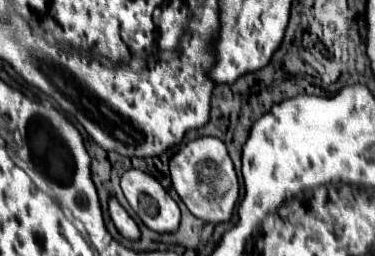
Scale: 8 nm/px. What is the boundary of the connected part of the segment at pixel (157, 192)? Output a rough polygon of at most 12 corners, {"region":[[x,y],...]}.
{"region":[[121,176],[121,190],[147,228],[175,232],[179,206],[153,176]]}

